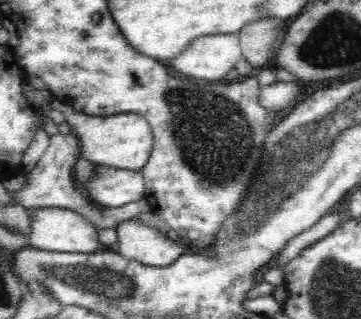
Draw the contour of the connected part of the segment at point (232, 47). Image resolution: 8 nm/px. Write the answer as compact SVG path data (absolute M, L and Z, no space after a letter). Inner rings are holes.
M238 33L200 36L178 55L166 64L180 76L206 82L224 79L243 58Z

